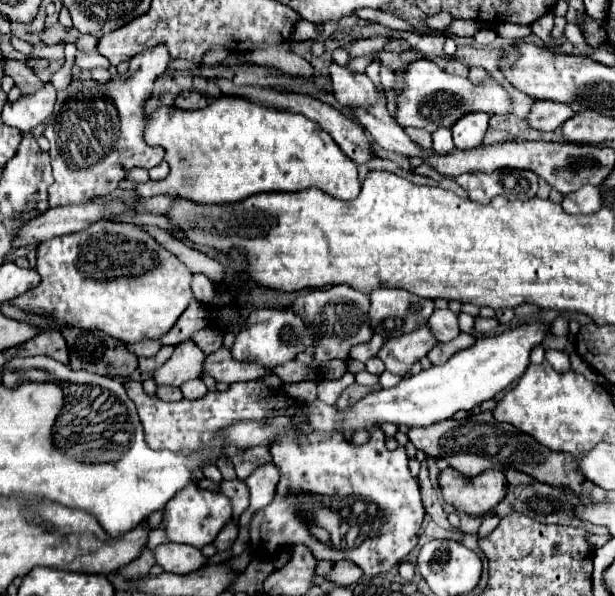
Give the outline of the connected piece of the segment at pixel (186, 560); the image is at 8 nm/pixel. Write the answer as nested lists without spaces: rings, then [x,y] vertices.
[[[173,542],[163,544],[153,554],[155,554],[157,564],[165,572],[173,572],[173,574],[181,574],[181,576],[191,574],[207,564],[207,558],[201,554],[201,550],[187,546],[187,544],[173,544]]]

